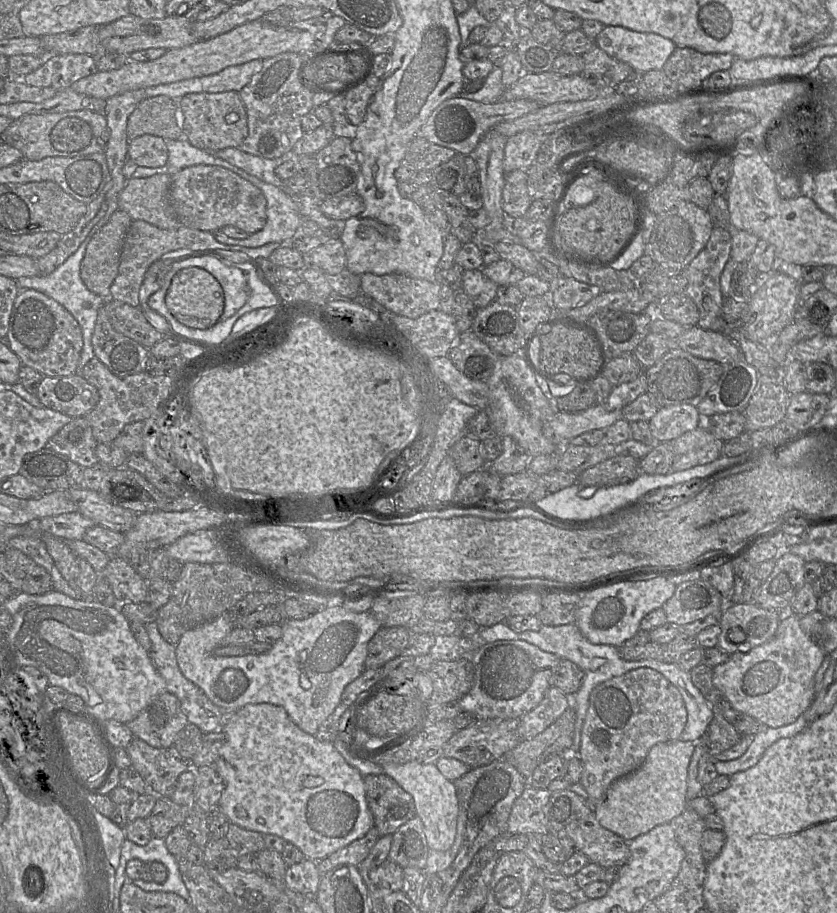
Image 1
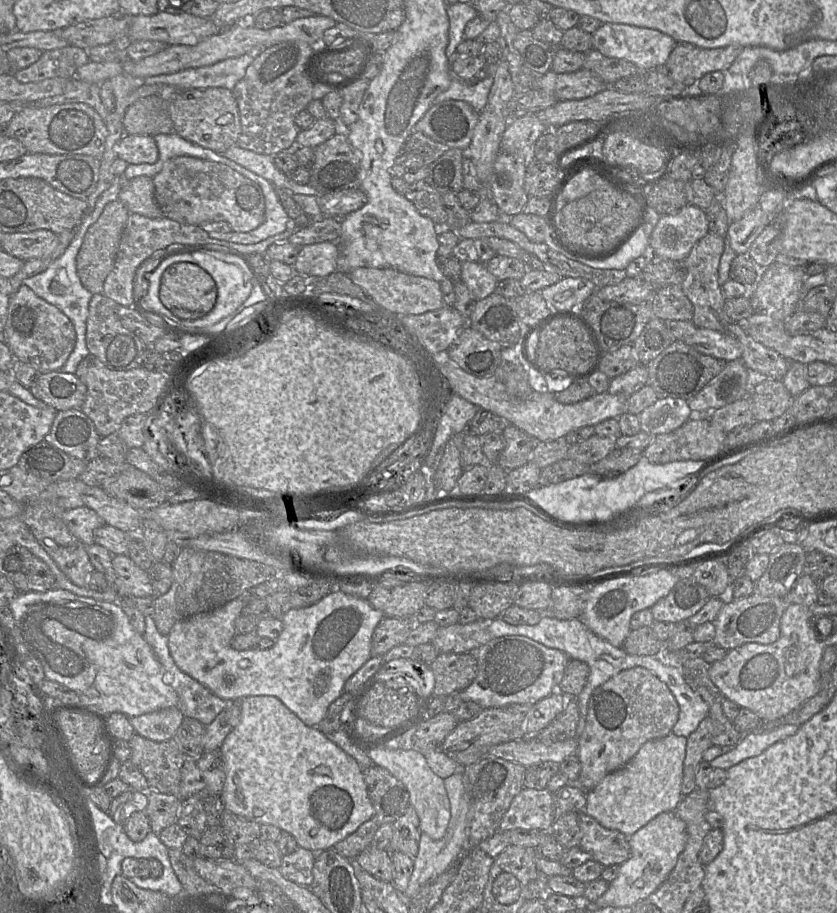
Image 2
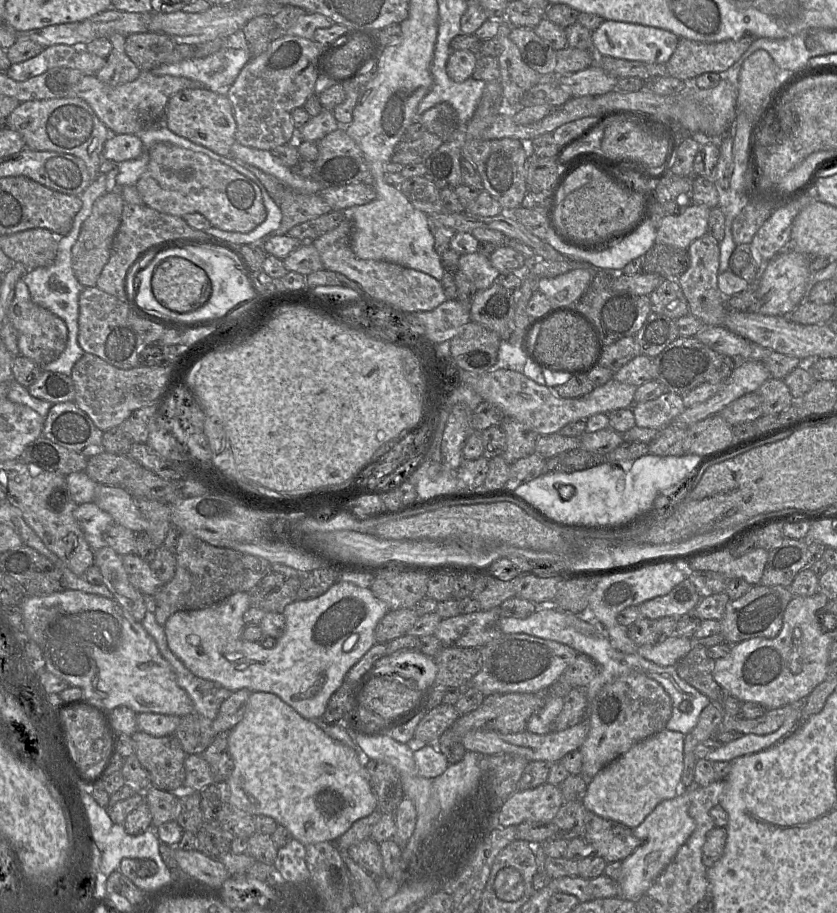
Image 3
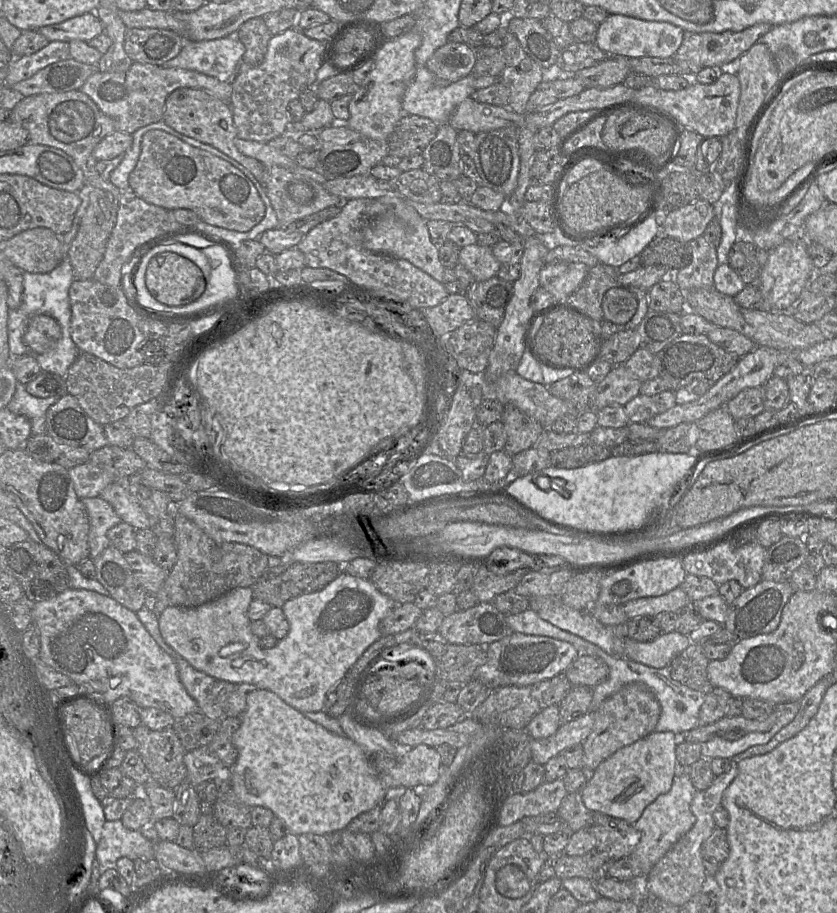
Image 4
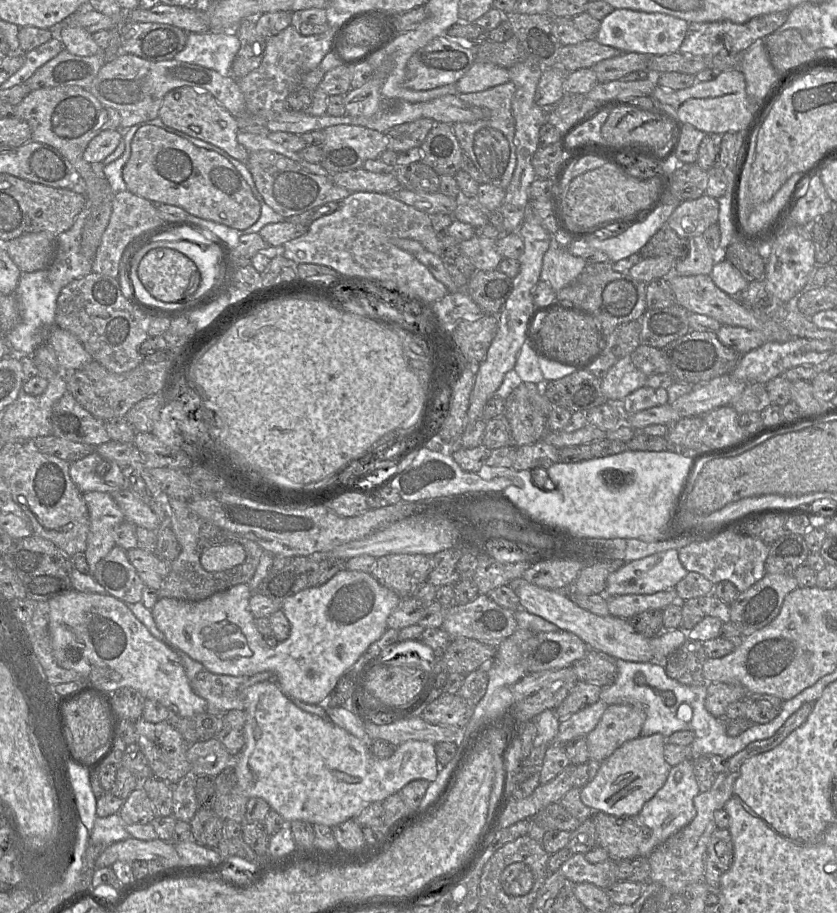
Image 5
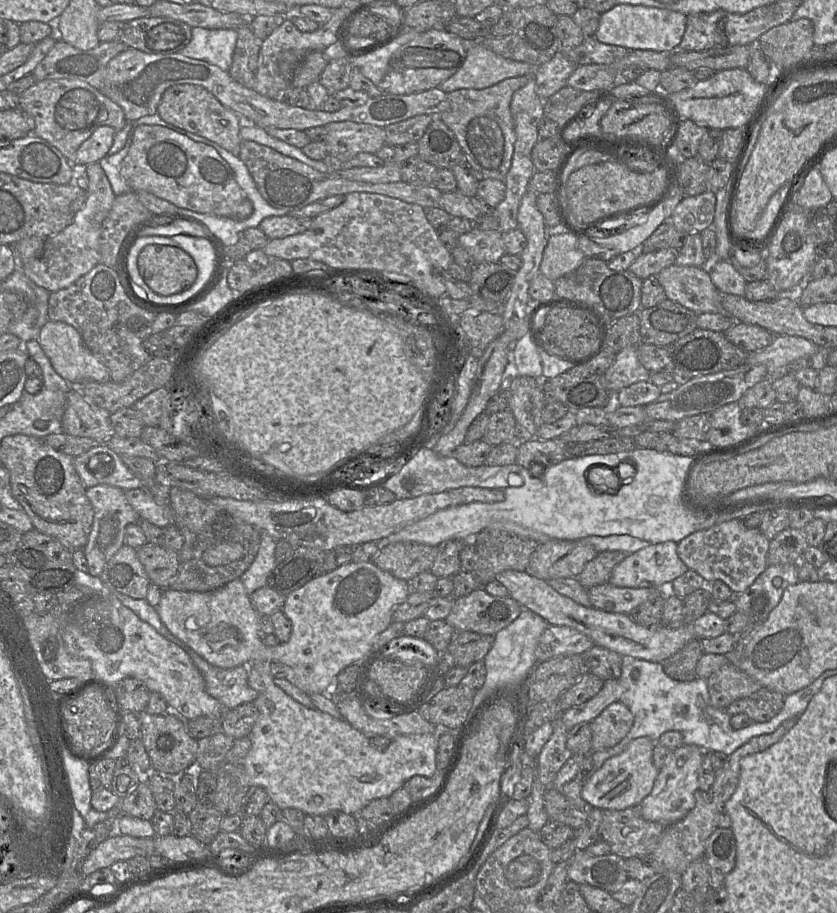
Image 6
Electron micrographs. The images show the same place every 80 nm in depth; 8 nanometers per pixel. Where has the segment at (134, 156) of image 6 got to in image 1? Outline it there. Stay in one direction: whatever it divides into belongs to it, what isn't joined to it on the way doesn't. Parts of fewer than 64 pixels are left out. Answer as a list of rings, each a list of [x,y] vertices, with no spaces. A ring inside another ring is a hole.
[[[195,165],[171,176],[170,202],[180,224],[212,233],[231,225],[248,234],[256,233],[265,226],[265,196],[259,188],[236,173],[221,166]]]

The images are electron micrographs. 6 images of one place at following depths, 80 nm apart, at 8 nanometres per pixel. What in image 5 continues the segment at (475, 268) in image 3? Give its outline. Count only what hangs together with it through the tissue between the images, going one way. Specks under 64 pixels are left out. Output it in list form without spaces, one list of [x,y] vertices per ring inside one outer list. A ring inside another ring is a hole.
[[[476,235],[462,241],[460,250],[462,254],[470,258],[477,270],[495,270],[503,259],[497,252],[497,241]]]

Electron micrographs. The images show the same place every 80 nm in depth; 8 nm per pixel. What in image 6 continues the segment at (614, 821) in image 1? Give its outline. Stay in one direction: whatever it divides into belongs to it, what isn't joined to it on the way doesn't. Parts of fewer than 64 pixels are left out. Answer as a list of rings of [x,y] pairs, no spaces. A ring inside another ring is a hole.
[[[648,737],[631,741],[624,751],[609,758],[591,779],[584,783],[582,798],[590,806],[601,810],[624,810],[640,805],[651,793],[660,770],[653,763],[655,744],[656,742]]]

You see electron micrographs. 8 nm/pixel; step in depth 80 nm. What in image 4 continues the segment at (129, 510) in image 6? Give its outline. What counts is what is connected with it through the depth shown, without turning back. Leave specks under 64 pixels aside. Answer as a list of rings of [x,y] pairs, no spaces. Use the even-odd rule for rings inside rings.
[[[100,496],[81,500],[89,517],[89,558],[94,560],[111,545],[107,533],[122,520],[112,505]]]

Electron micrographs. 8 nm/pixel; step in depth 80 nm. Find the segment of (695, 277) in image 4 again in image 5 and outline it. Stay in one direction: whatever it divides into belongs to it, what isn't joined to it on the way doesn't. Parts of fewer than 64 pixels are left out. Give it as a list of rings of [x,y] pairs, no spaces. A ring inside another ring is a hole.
[[[702,235],[689,240],[689,252],[685,259],[676,260],[673,274],[680,276],[710,275],[714,266],[712,254]]]

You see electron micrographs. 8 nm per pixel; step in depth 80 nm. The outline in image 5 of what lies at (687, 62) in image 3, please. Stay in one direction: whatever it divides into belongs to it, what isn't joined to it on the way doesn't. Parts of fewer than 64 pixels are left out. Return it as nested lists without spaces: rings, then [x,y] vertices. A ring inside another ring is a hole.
[[[789,11],[774,12],[756,16],[743,24],[730,21],[689,23],[688,29],[679,47],[679,52],[691,55],[730,55],[742,54],[756,40],[762,40],[784,24]]]

